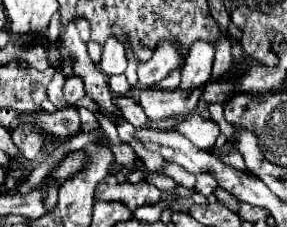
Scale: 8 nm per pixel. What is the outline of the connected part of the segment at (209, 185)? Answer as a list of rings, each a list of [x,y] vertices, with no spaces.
[[[200,175],[200,177],[198,177],[196,191],[198,191],[198,193],[204,193],[206,197],[208,197],[208,195],[214,195],[214,191],[216,191],[216,181],[214,181],[210,175]]]

